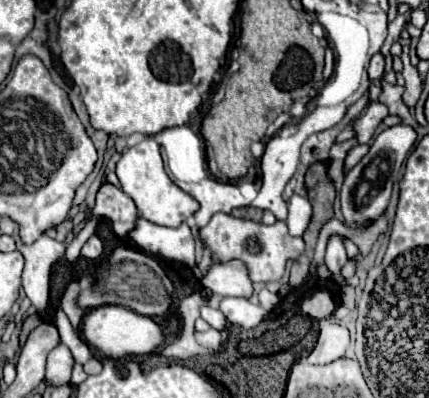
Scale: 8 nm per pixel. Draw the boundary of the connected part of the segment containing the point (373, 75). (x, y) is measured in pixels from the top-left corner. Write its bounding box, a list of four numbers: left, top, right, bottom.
[369,54,385,82]

